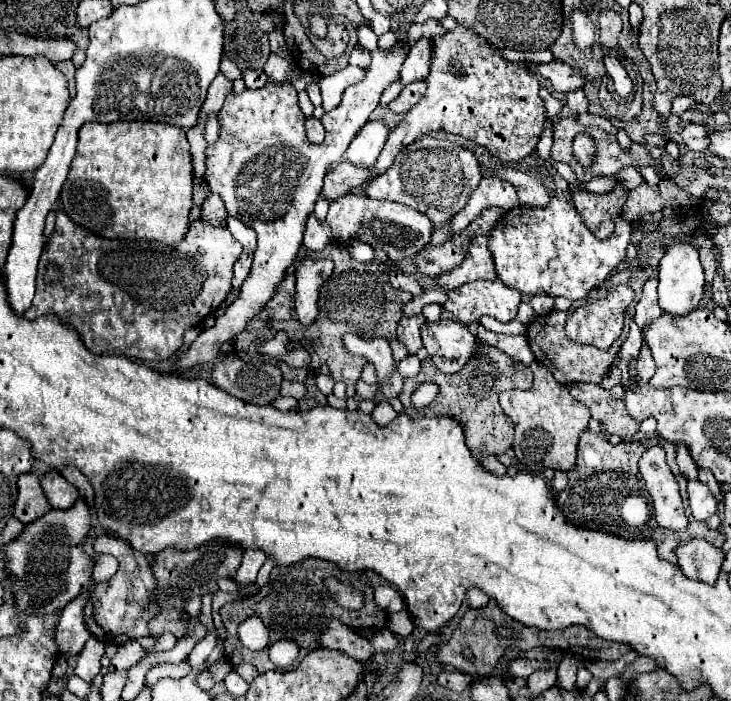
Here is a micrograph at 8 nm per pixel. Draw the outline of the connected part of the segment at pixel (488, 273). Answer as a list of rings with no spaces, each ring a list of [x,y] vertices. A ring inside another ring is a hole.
[[[475,236],[471,240],[467,256],[459,264],[459,268],[443,272],[441,276],[435,278],[435,282],[437,282],[437,286],[441,286],[443,290],[449,292],[449,290],[455,290],[455,288],[459,288],[467,282],[495,280],[495,278],[497,278],[497,274],[495,274],[491,252],[487,248],[487,238],[485,236]]]

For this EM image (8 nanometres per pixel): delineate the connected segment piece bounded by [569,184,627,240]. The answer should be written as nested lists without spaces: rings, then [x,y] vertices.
[[[615,184],[613,192],[609,194],[593,194],[575,186],[569,186],[569,192],[573,198],[573,206],[583,216],[587,228],[601,240],[609,238],[613,234],[615,220],[619,218],[627,200],[627,190]]]

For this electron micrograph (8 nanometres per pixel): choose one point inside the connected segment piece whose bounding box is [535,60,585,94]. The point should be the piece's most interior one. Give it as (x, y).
(565, 79)

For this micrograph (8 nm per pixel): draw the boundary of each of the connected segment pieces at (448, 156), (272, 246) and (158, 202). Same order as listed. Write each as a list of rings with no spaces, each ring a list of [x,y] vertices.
[[[421,136],[413,144],[405,146],[393,160],[391,168],[387,168],[383,176],[375,176],[367,184],[365,192],[369,198],[383,198],[425,212],[433,224],[441,228],[465,206],[467,198],[463,192],[477,188],[479,180],[481,168],[469,150],[455,148],[449,140]]]
[[[399,36],[393,48],[377,48],[371,52],[371,66],[365,70],[365,78],[359,84],[349,86],[343,92],[341,104],[325,114],[327,134],[320,145],[311,144],[305,136],[305,116],[297,104],[297,90],[291,84],[269,84],[261,90],[243,90],[241,94],[229,92],[219,112],[221,136],[215,144],[207,146],[205,182],[211,186],[211,192],[221,194],[227,214],[253,228],[259,240],[253,268],[241,286],[239,298],[217,318],[213,328],[203,330],[189,350],[181,354],[175,364],[177,374],[183,374],[197,364],[213,362],[219,354],[217,348],[243,332],[247,322],[271,300],[285,270],[293,264],[293,258],[301,248],[305,220],[323,188],[325,174],[341,160],[351,140],[369,120],[383,90],[399,80],[407,54],[407,36]]]
[[[87,122],[79,130],[77,154],[71,162],[67,186],[61,190],[63,210],[75,224],[89,232],[103,238],[177,244],[189,230],[189,212],[193,208],[193,168],[185,132],[161,122]]]

